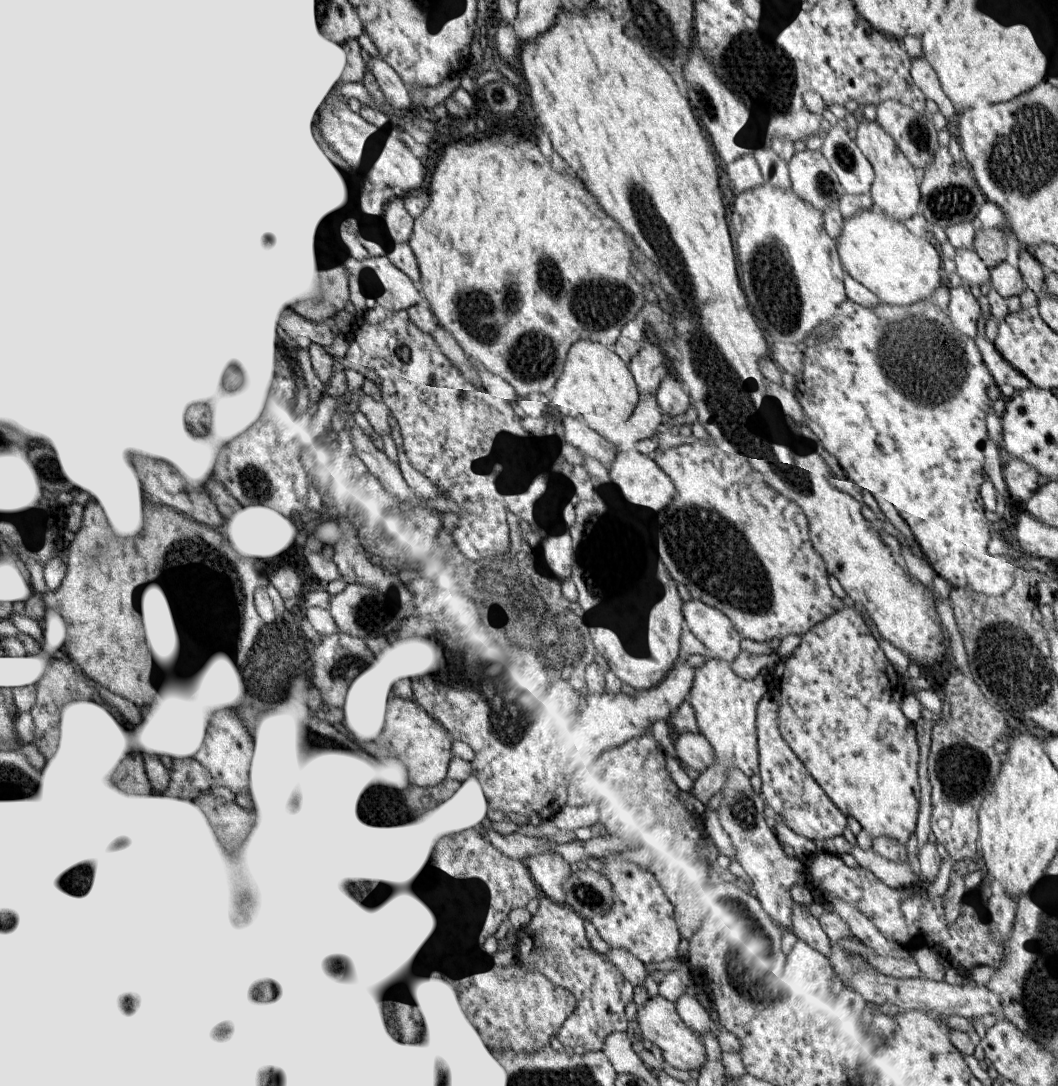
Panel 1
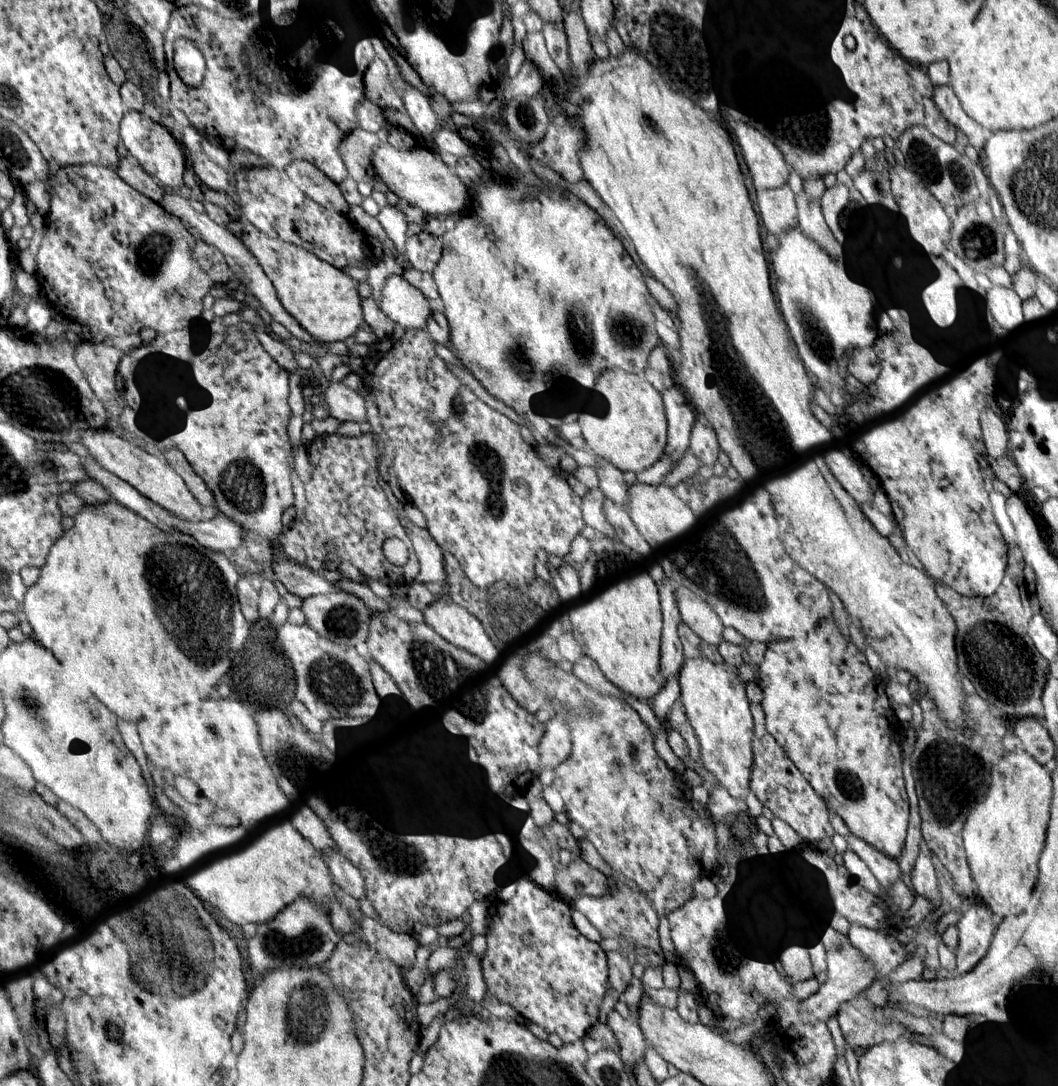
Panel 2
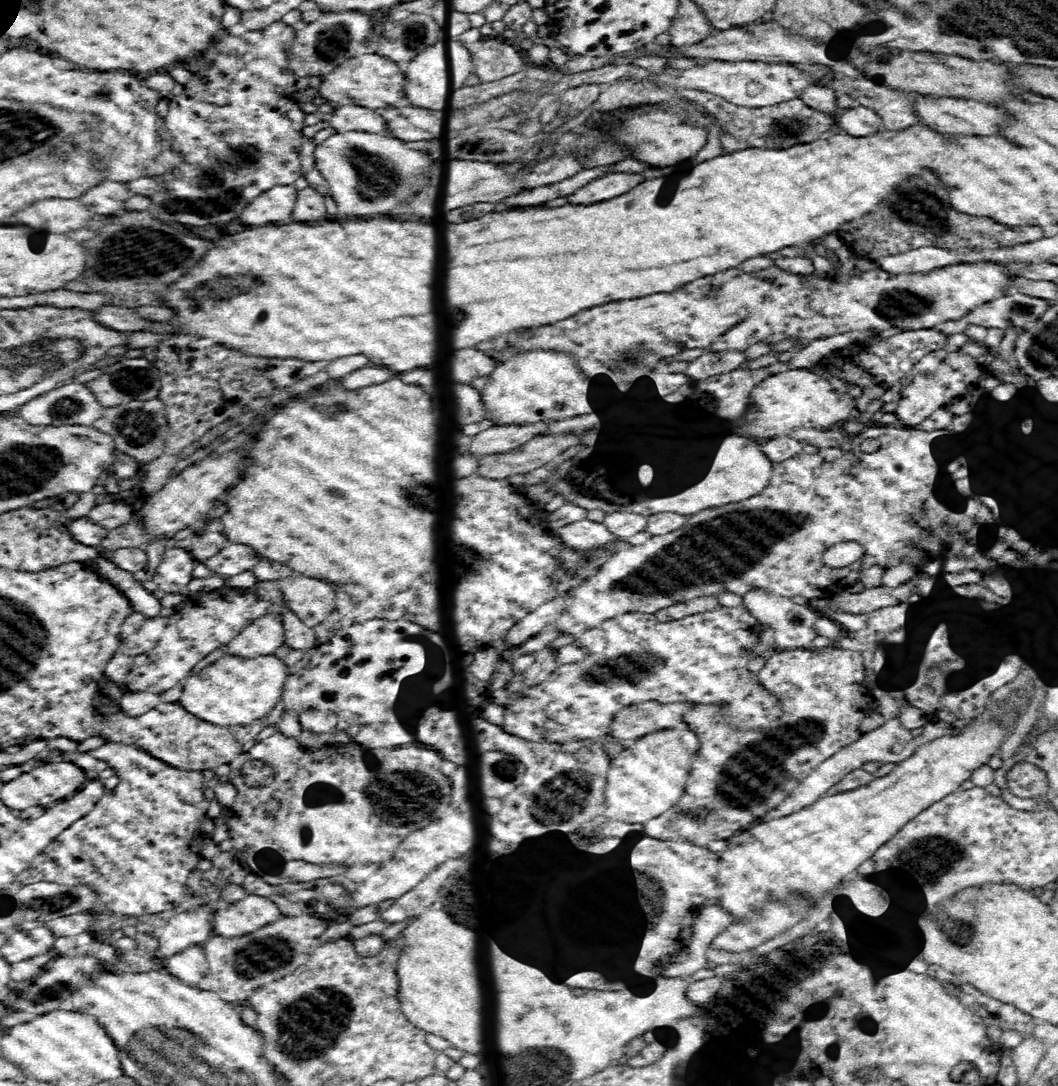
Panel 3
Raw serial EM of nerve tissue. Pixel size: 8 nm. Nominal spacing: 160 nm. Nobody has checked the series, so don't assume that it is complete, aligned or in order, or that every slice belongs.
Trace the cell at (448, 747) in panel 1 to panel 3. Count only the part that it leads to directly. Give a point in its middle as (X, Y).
(647, 780)

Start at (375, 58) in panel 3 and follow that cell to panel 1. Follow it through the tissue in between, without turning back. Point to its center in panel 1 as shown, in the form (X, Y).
(896, 191)

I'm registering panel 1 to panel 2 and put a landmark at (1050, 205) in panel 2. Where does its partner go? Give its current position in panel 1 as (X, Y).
(1021, 182)

